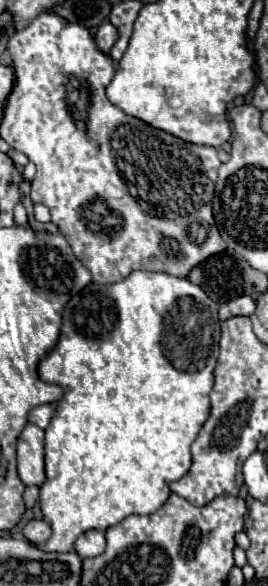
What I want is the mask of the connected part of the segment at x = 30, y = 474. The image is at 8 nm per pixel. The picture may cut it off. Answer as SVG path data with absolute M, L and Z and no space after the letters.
M27 423L17 443L17 471L25 485L43 485L45 465L43 465L43 439L45 431L33 423Z

